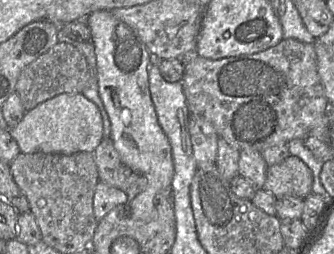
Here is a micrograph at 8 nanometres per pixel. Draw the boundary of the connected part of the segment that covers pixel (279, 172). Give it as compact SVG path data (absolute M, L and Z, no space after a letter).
M289 156L279 164L267 168L265 191L276 198L293 196L305 198L312 193L313 174L298 157Z

